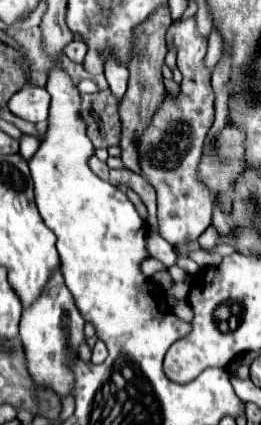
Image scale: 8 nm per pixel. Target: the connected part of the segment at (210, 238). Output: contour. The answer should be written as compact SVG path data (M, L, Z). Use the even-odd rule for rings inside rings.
M208 227L208 229L200 235L198 243L200 243L202 249L212 249L212 247L218 243L218 233L216 233L216 229L214 229L214 227Z

